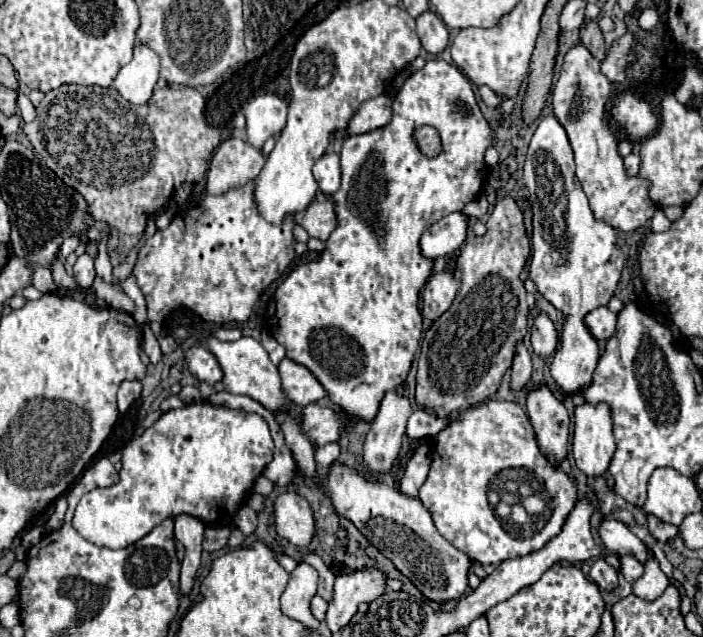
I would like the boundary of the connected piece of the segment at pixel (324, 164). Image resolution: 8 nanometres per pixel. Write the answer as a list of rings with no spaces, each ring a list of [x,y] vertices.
[[[325,153],[321,159],[317,159],[313,167],[315,181],[319,183],[319,189],[325,193],[335,193],[341,185],[341,169],[339,169],[339,155],[337,153]]]

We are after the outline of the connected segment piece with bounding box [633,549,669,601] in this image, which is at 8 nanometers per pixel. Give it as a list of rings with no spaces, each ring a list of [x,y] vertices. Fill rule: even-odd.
[[[649,549],[647,551],[647,561],[645,561],[645,573],[641,579],[637,579],[633,583],[633,593],[645,601],[653,601],[657,599],[669,585],[667,575],[661,571],[655,553]]]

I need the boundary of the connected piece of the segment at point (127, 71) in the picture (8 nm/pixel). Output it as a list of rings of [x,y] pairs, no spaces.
[[[143,43],[135,45],[133,59],[119,71],[113,87],[133,105],[145,105],[159,79],[159,57]]]

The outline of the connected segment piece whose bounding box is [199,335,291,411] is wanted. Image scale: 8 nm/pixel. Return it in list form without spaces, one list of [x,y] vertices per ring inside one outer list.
[[[205,335],[199,339],[201,345],[205,345],[219,361],[221,369],[223,369],[223,385],[229,393],[237,393],[237,395],[247,395],[255,401],[259,401],[261,405],[265,405],[269,411],[281,411],[281,409],[289,409],[291,411],[291,403],[283,393],[281,387],[281,377],[277,367],[271,363],[267,351],[261,347],[259,341],[255,341],[253,337],[241,337],[237,341],[219,341],[213,335]]]

